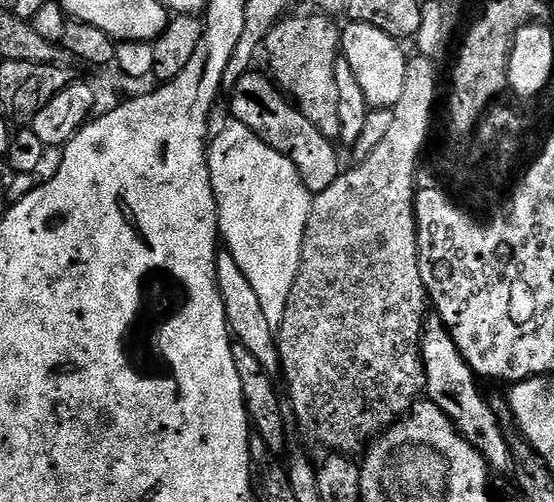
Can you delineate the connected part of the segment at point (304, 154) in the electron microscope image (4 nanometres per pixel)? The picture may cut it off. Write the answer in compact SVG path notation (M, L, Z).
M252 69L246 71L233 84L230 88L230 118L236 123L245 125L253 133L257 133L257 137L261 137L265 145L277 149L277 153L289 157L305 189L311 192L312 196L320 195L325 189L329 189L329 185L333 185L333 181L337 181L341 173L339 155L335 152L336 144L326 139L314 127L313 121L309 121L309 117L305 117L305 113L299 111L294 102L280 90L274 78L264 75L258 69Z

